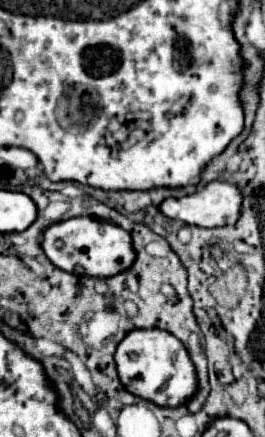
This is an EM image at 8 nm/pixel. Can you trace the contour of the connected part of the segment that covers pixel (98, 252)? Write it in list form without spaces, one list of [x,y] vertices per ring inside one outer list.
[[[90,216],[62,220],[62,222],[56,222],[50,228],[46,228],[44,240],[42,240],[42,250],[56,268],[76,274],[76,276],[110,278],[110,276],[116,276],[116,274],[128,270],[136,260],[132,236],[124,228],[120,228],[112,222],[106,222],[106,220],[100,222]]]

